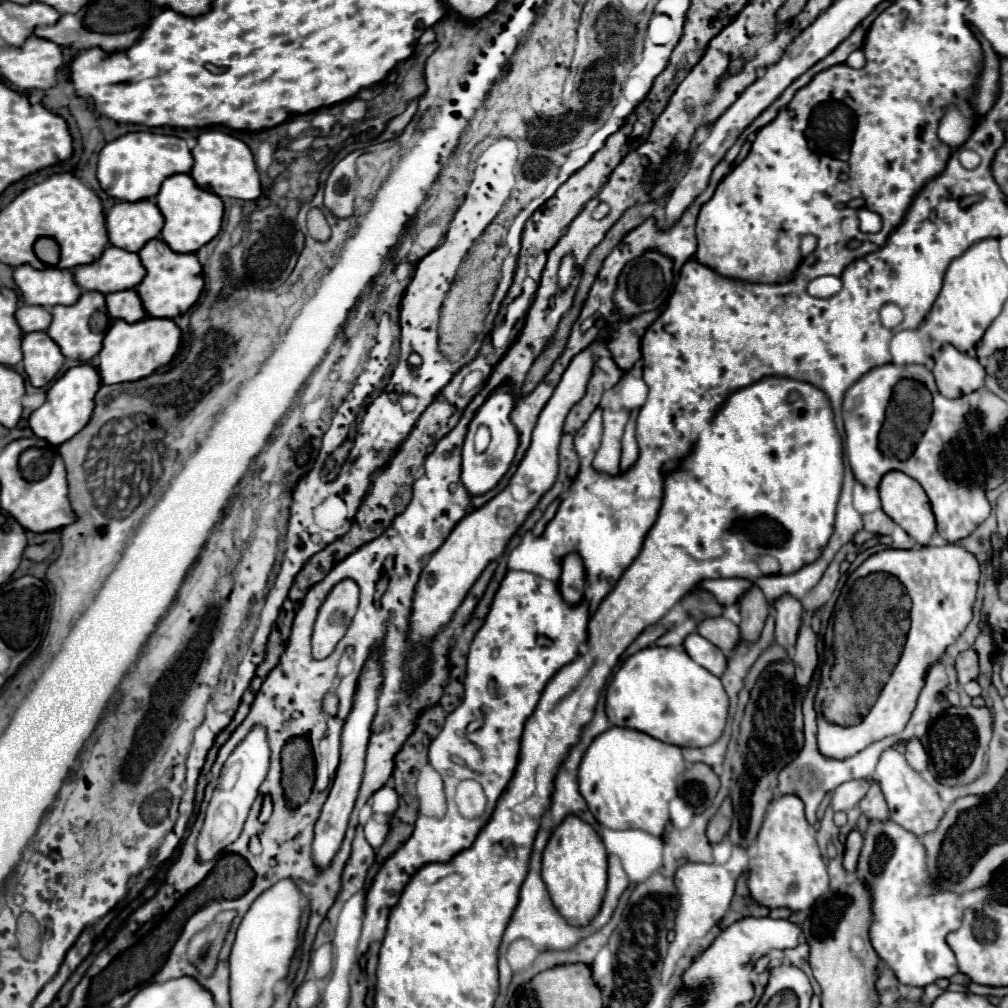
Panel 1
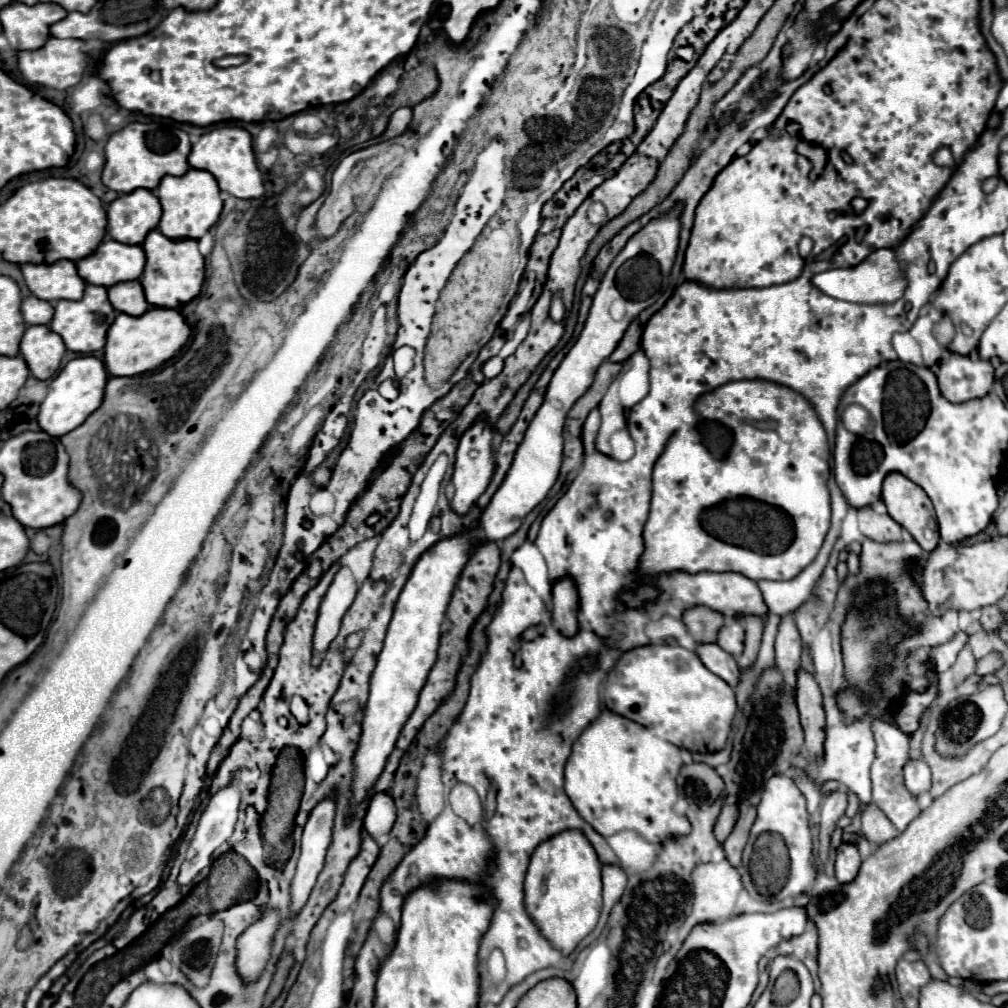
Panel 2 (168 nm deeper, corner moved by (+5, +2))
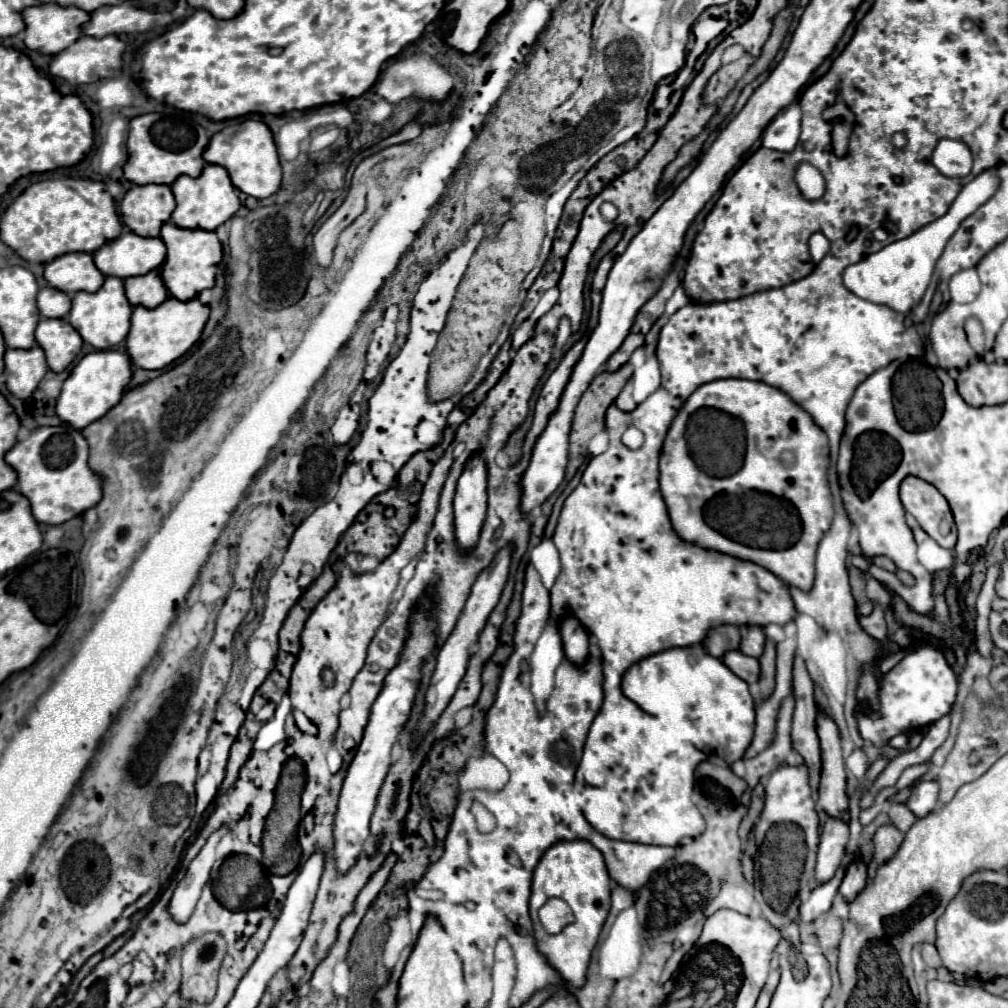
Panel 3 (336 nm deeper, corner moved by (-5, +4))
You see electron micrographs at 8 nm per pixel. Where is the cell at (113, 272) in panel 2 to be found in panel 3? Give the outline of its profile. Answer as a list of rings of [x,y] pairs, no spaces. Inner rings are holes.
[[[126,232],[94,252],[94,264],[104,276],[130,278],[142,276],[156,268],[166,258],[166,246],[160,238],[142,238]]]

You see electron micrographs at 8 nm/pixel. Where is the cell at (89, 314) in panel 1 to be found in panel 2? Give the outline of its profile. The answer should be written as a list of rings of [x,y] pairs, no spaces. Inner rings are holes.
[[[86,286],[82,300],[58,300],[54,306],[54,318],[50,322],[50,328],[58,332],[66,344],[68,350],[80,352],[80,354],[92,354],[106,344],[106,332],[110,324],[114,322],[116,312],[108,300],[108,290],[104,286]]]

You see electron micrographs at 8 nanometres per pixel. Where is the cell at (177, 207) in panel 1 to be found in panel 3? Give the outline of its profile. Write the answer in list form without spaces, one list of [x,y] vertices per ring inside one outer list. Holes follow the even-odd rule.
[[[206,164],[198,178],[180,176],[172,186],[172,194],[176,198],[176,210],[172,212],[172,222],[180,228],[200,228],[200,230],[216,230],[240,208],[240,200],[236,188],[232,186],[228,172],[222,166]]]

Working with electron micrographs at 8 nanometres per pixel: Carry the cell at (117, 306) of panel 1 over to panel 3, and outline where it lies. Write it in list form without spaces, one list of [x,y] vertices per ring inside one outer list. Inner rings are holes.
[[[158,270],[124,280],[124,288],[126,288],[126,298],[132,306],[144,306],[152,310],[168,298],[168,292],[162,284]]]

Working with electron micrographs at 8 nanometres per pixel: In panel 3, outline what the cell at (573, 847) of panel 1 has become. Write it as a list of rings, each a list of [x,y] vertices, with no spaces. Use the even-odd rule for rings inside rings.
[[[562,840],[550,846],[534,870],[530,916],[534,922],[538,950],[562,974],[562,978],[566,978],[574,986],[584,984],[590,954],[592,954],[592,948],[596,946],[596,940],[604,926],[608,910],[610,910],[610,876],[608,876],[602,852],[594,848],[588,840]],[[550,896],[558,896],[566,900],[574,914],[574,923],[568,924],[560,934],[546,934],[542,922],[538,920],[538,908]]]

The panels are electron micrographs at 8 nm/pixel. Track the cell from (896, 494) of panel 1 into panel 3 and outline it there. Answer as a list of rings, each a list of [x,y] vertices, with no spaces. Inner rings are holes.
[[[906,476],[900,484],[900,500],[904,510],[918,520],[918,524],[930,538],[934,538],[942,548],[954,548],[954,536],[938,534],[938,524],[944,512],[948,512],[950,508],[946,498],[932,484],[916,476]]]

